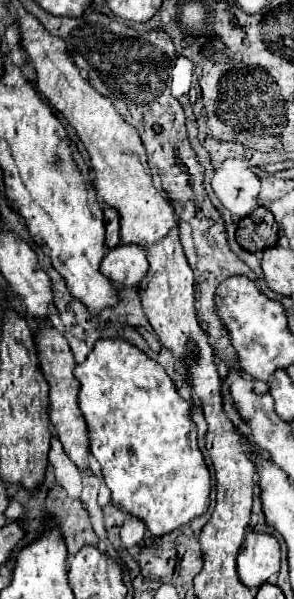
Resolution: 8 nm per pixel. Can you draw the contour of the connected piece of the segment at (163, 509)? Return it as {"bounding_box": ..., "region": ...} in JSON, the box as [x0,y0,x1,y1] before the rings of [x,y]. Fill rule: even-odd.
{"bounding_box":[74,339,210,535],"region":[[[100,339],[94,349],[90,351],[90,355],[86,357],[84,363],[76,365],[74,369],[74,377],[80,381],[80,393],[78,393],[78,403],[80,403],[80,409],[82,409],[82,415],[88,423],[88,431],[90,431],[90,451],[92,455],[98,459],[100,467],[102,467],[102,475],[104,475],[104,481],[112,493],[112,503],[114,505],[120,505],[120,509],[136,515],[138,519],[142,519],[146,523],[146,527],[156,535],[164,535],[164,533],[170,533],[174,529],[178,529],[180,525],[184,523],[190,523],[194,517],[202,515],[210,503],[208,495],[210,495],[210,471],[208,471],[208,465],[204,461],[204,455],[202,451],[198,449],[198,443],[196,443],[196,425],[190,417],[190,403],[186,399],[182,399],[178,395],[178,389],[176,385],[172,383],[172,379],[168,377],[168,373],[164,371],[164,367],[156,361],[152,361],[150,357],[146,357],[146,353],[142,353],[134,343],[130,343],[128,339]]]}

